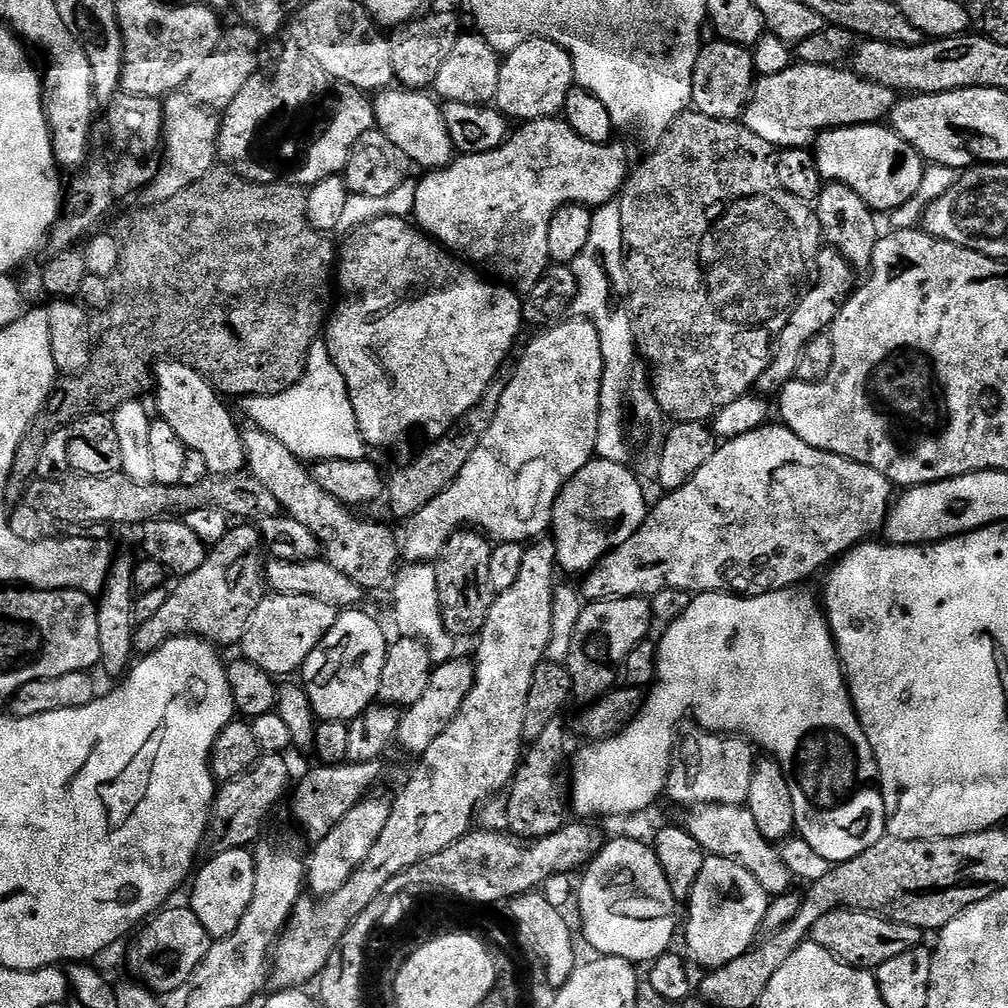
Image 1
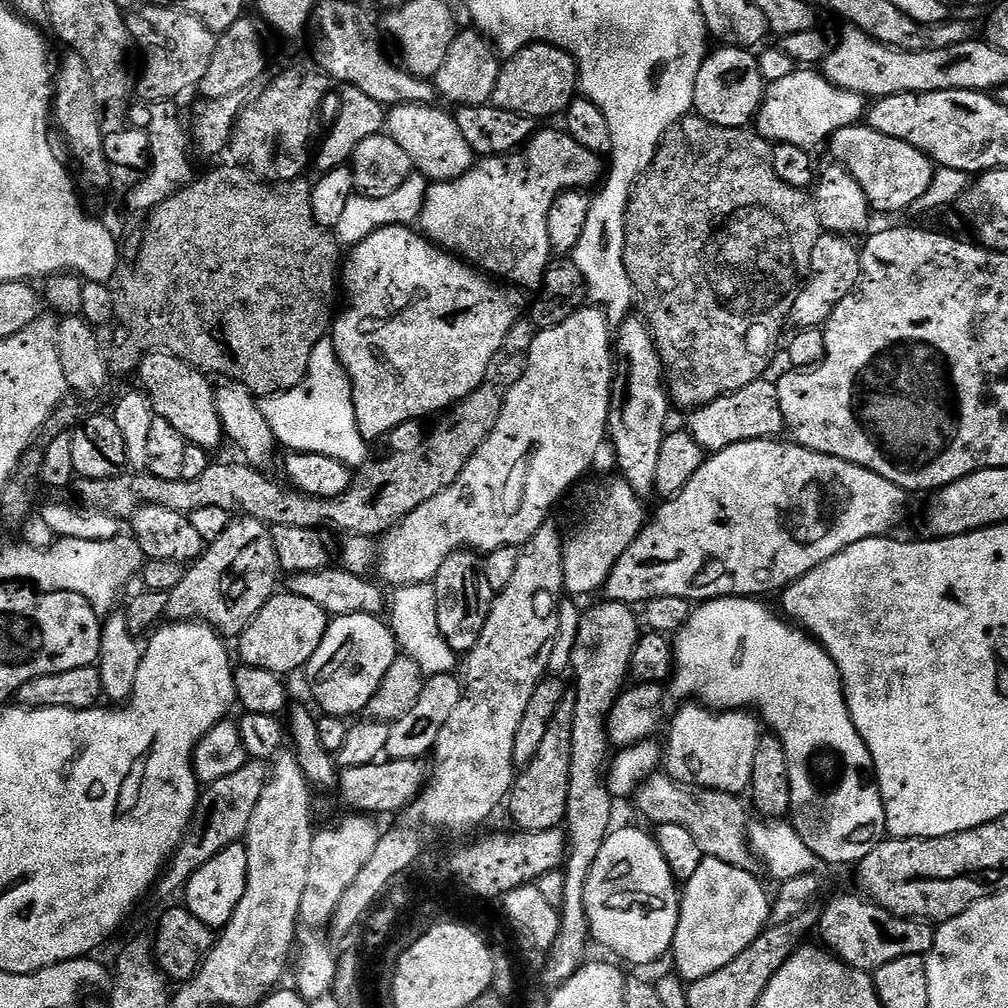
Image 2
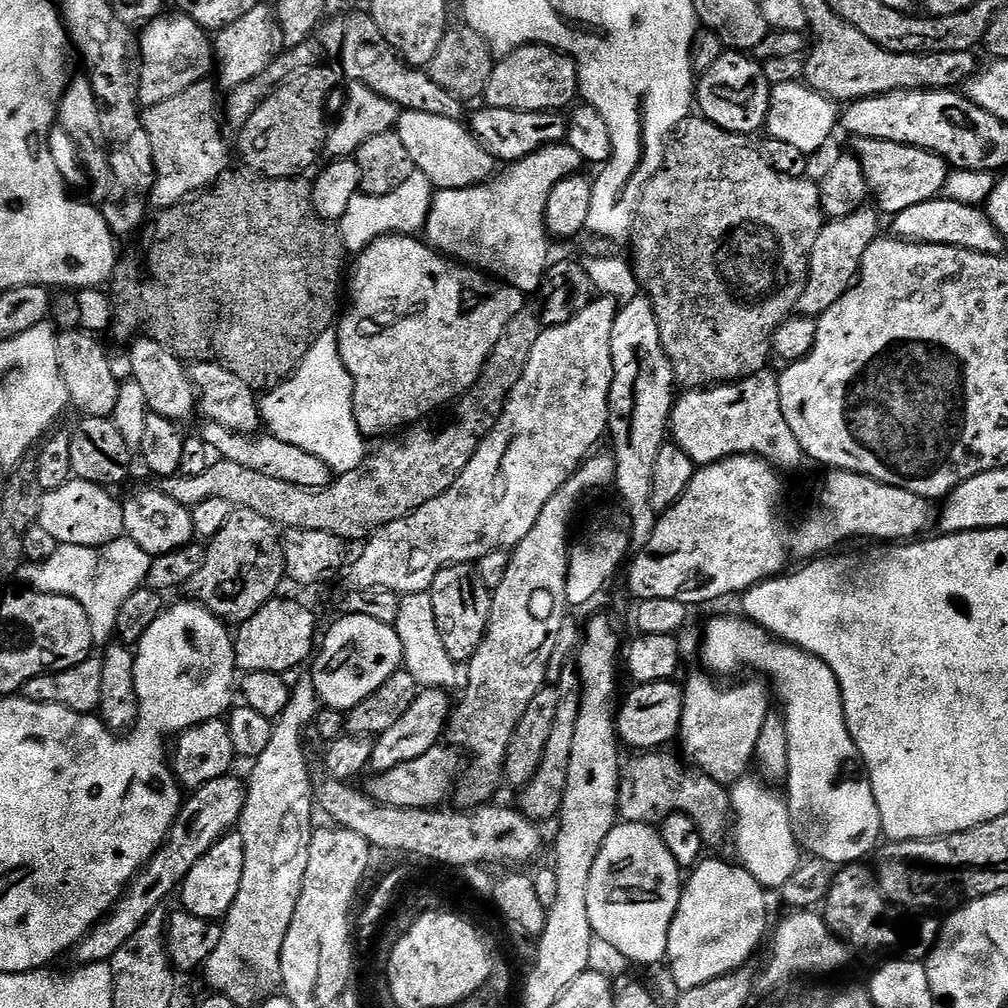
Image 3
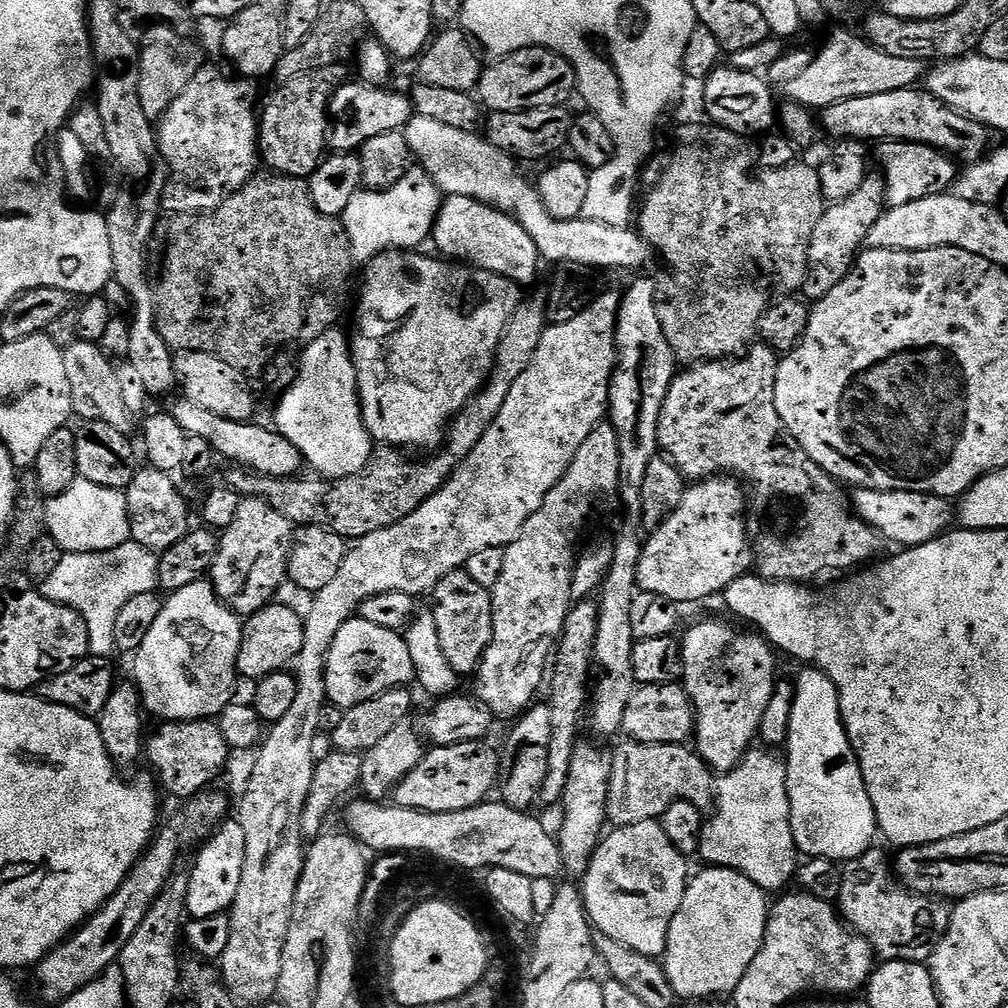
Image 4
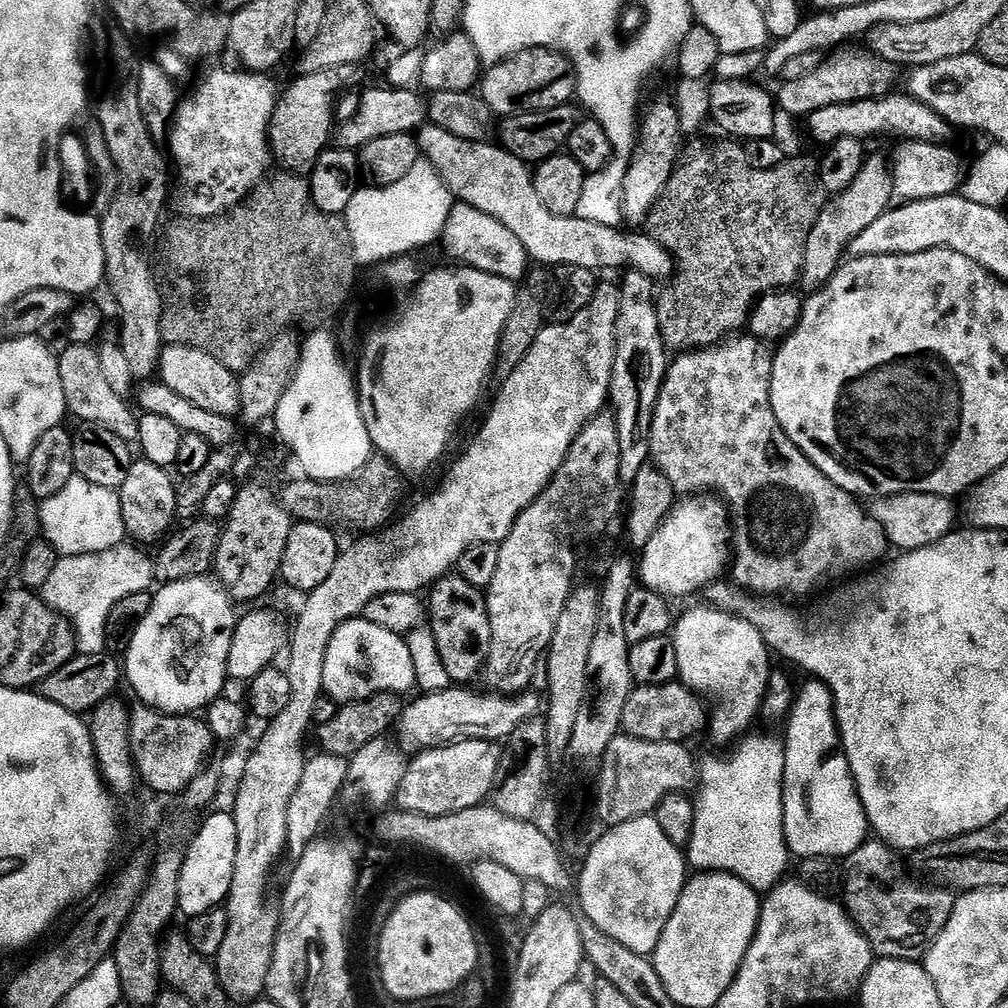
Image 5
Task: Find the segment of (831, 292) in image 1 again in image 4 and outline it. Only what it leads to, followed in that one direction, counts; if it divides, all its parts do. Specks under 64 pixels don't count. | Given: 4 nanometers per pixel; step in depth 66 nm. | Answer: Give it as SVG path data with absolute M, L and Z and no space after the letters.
M880 174L868 175L862 186L858 186L858 190L850 194L850 198L829 203L825 207L810 238L808 277L805 278L802 289L805 301L815 302L822 299L826 294L830 294L830 290L834 290L834 286L838 286L838 282L842 282L842 278L846 278L846 274L856 263L858 253L865 247L870 226L878 222L885 210L886 185L883 175Z

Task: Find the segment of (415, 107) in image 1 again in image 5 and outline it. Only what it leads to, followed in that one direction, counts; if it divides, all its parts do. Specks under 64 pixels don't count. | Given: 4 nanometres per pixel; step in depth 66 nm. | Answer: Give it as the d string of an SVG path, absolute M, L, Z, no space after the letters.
M431 122L425 123L424 127L419 129L418 143L423 159L435 166L436 173L448 185L453 197L461 204L469 204L482 210L482 214L490 214L490 218L498 218L498 222L502 222L502 226L506 226L506 230L510 230L510 234L514 234L514 238L522 242L529 257L537 265L578 266L593 270L601 270L600 268L635 270L646 274L654 282L660 282L663 276L673 275L674 257L672 253L667 252L651 235L640 236L644 234L633 234L628 230L621 231L620 228L602 226L598 222L586 222L575 215L550 214L550 210L546 210L546 206L542 203L542 198L538 198L538 190L534 190L533 169L524 161L514 158L514 154L510 154L499 143L483 144L482 142L470 142L466 138L457 138L456 135L450 134L450 130L442 130Z

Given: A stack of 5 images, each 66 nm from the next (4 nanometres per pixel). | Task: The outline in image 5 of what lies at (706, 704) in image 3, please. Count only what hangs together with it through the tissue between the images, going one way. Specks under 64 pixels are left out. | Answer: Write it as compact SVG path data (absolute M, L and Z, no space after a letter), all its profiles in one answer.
M703 607L692 608L681 620L679 617L675 621L674 639L680 670L678 680L698 694L720 692L724 705L717 716L715 713L711 717L710 732L720 740L735 741L749 731L747 728L751 726L752 719L761 715L774 660L768 643L748 620L718 608Z

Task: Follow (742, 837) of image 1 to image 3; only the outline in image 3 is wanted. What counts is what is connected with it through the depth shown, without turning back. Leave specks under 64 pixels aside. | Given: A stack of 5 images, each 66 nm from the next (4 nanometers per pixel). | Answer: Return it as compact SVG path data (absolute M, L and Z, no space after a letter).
M648 750L643 754L636 754L632 761L623 765L620 773L620 793L618 794L618 816L621 821L629 824L659 825L670 814L682 812L694 818L701 838L705 845L725 843L730 832L730 817L732 815L732 798L729 789L710 778L704 772L689 766L679 755L671 756L668 750Z

